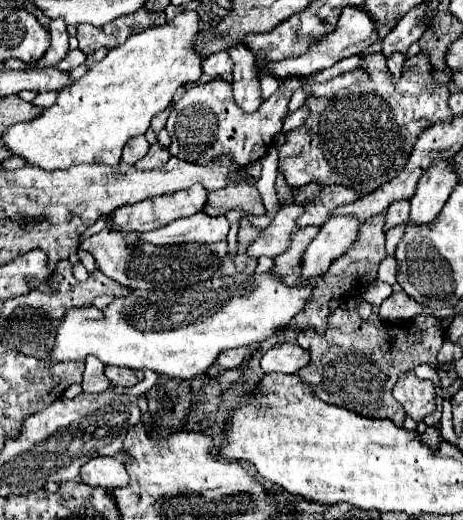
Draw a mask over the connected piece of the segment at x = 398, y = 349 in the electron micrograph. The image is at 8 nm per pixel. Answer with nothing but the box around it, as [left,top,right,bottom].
[298,309,444,425]

